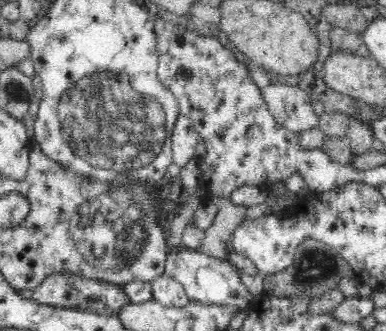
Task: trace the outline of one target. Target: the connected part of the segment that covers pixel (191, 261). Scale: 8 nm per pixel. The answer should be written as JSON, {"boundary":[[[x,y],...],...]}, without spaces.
{"boundary":[[[183,245],[173,249],[166,262],[165,274],[183,286],[189,300],[239,309],[248,307],[255,298],[241,283],[239,272],[231,263],[207,256],[199,249],[191,249]]]}

